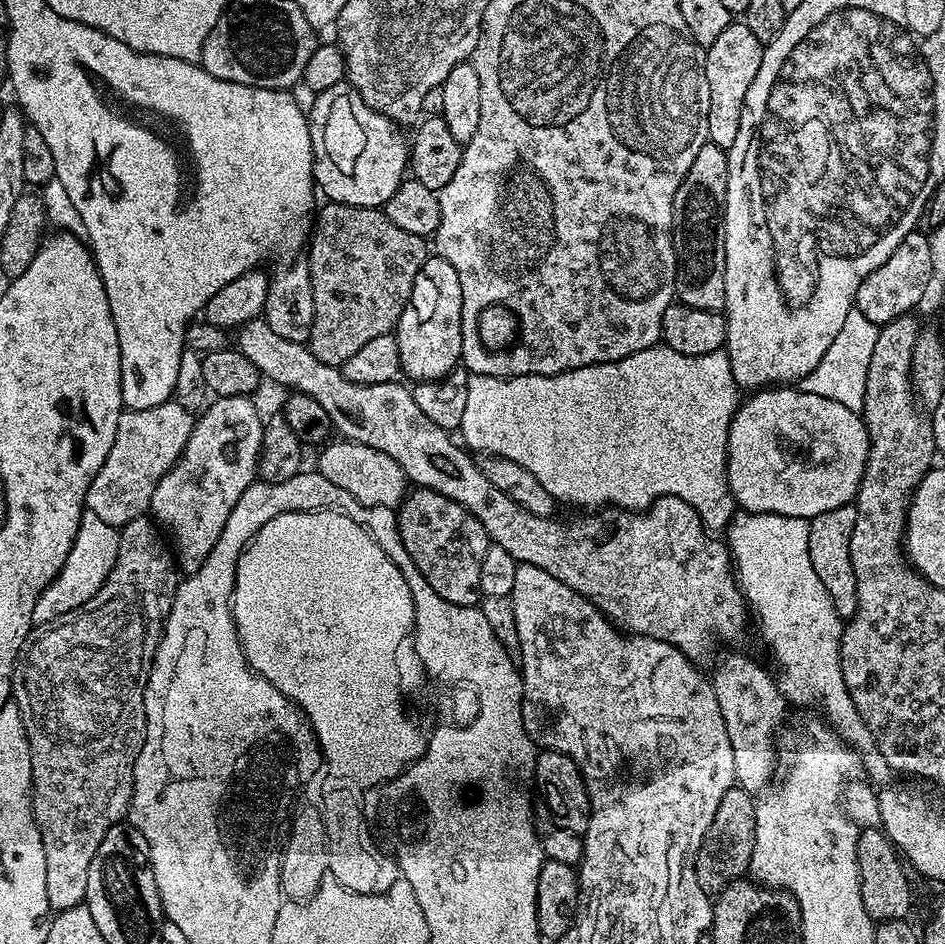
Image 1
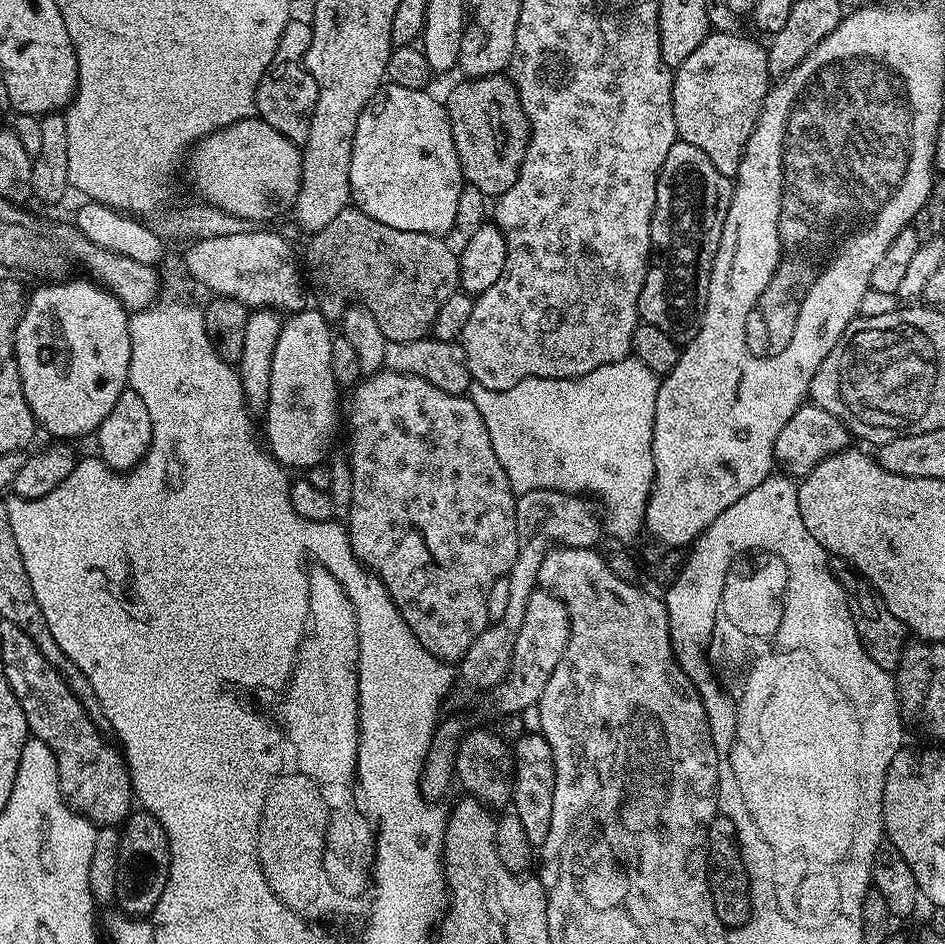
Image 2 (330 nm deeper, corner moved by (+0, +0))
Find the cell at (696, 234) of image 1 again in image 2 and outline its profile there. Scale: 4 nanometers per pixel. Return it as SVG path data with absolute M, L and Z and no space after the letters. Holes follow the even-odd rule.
M677 139L676 144L670 146L670 154L666 154L666 162L662 162L650 226L652 251L648 273L642 282L642 294L638 298L638 310L643 323L658 326L658 330L666 330L666 334L670 334L677 342L693 340L700 329L706 310L712 263L722 238L726 214L730 210L733 187L733 181L723 176L718 166L714 166L714 162L710 162L710 158L706 158L698 146L690 146L690 142L685 140Z

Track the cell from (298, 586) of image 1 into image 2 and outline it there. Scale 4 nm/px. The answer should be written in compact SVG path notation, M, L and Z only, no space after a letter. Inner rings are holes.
M325 568L313 569L308 572L306 589L306 612L312 615L312 628L310 624L310 634L305 635L300 645L292 678L283 693L278 724L291 751L292 748L296 751L301 773L321 786L326 782L352 784L360 745L358 622L354 606L338 578Z

